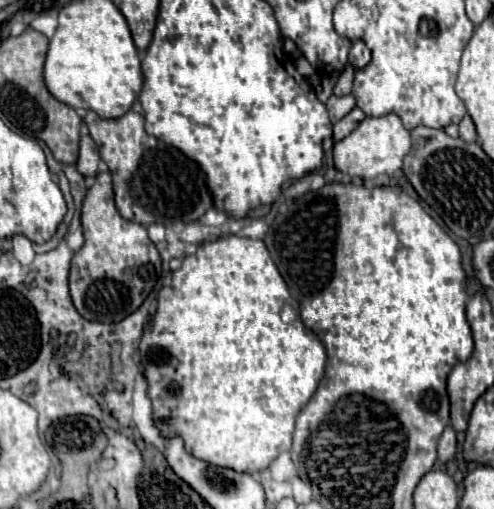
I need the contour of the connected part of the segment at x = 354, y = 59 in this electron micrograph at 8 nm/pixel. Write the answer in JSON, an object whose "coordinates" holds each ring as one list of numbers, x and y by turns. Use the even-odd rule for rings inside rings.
{"coordinates":[[356,40,352,50,350,50,350,56,348,56,348,62,356,68,356,70,362,70,370,64,370,50,366,48,366,44,362,40]]}

